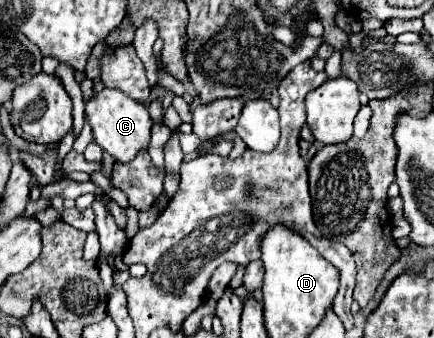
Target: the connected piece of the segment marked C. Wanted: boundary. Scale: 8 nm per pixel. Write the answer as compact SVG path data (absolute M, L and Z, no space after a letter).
M104 88L100 94L96 94L86 102L86 120L92 128L94 142L98 142L98 146L104 148L118 162L130 162L140 150L148 148L152 118L146 106L128 98L116 88L114 90Z

